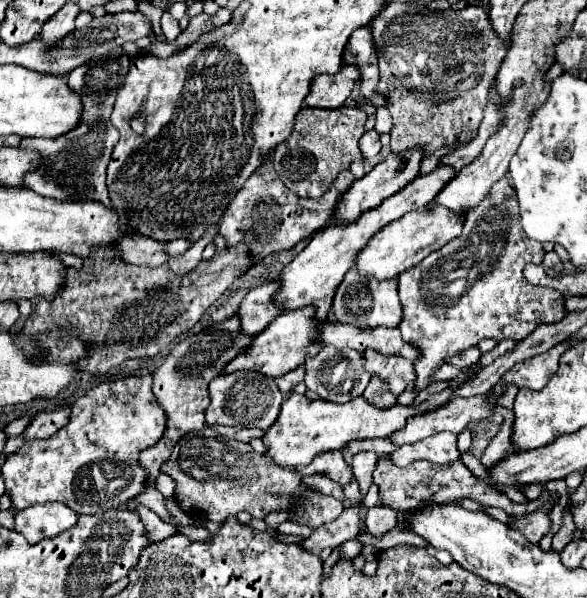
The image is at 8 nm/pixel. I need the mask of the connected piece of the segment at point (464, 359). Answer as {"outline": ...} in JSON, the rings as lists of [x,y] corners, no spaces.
{"outline":[[[473,347],[473,349],[467,349],[463,353],[451,355],[451,359],[447,359],[447,363],[455,365],[455,367],[471,367],[479,361],[479,357],[481,357],[481,351],[477,347]]]}

